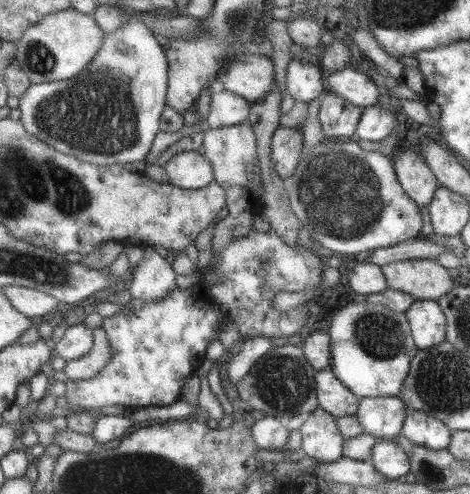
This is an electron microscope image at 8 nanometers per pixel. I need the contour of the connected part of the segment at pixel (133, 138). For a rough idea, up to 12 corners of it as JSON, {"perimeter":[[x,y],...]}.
{"perimeter":[[143,22],[73,81],[30,83],[25,131],[92,165],[144,160],[167,60]]}

